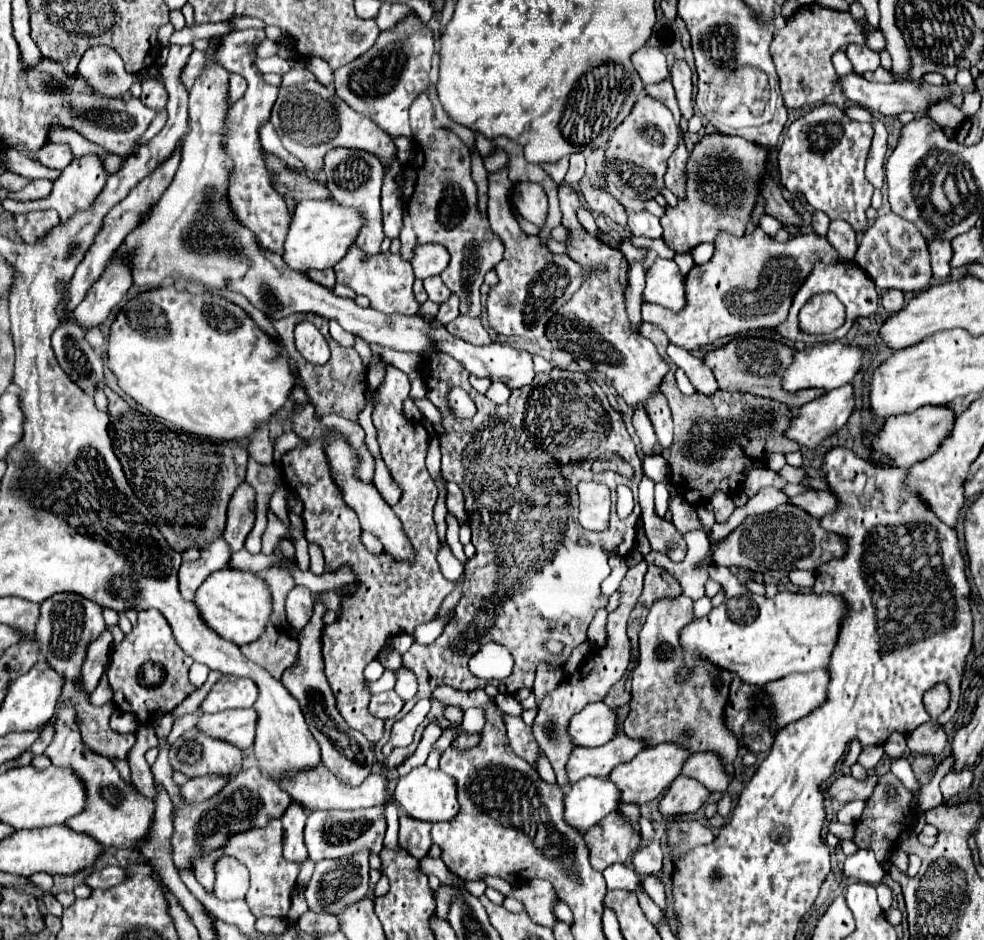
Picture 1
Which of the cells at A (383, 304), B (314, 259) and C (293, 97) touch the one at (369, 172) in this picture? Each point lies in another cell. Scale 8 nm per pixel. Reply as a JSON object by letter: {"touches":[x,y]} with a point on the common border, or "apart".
{"A":{"touches":[364,251]},"B":{"touches":[357,211]},"C":{"touches":[382,179]}}

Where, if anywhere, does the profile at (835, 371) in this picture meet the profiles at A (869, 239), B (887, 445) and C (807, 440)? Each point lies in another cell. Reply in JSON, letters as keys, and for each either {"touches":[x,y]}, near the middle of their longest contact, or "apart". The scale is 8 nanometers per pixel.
{"A":"apart","B":"apart","C":{"touches":[838,387]}}

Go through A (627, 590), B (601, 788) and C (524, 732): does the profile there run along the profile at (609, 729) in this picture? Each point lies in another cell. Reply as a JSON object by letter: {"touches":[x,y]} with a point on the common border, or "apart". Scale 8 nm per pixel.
{"A":{"touches":[571,717]},"B":"apart","C":"apart"}

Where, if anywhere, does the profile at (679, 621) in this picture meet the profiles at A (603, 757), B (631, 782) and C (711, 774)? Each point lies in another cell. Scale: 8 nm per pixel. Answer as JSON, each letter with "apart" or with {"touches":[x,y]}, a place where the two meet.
{"A":{"touches":[635,738]},"B":{"touches":[672,744]},"C":{"touches":[719,759]}}

